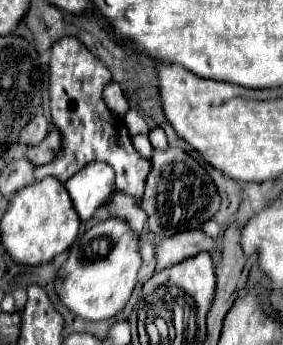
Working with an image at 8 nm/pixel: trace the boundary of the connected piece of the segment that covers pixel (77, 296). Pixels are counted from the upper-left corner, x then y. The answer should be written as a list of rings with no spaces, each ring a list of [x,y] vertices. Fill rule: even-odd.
[[[124,218],[102,220],[84,232],[70,248],[68,260],[58,270],[56,290],[60,300],[76,316],[84,320],[110,320],[116,318],[130,300],[140,266],[140,236],[130,228],[130,222]]]

